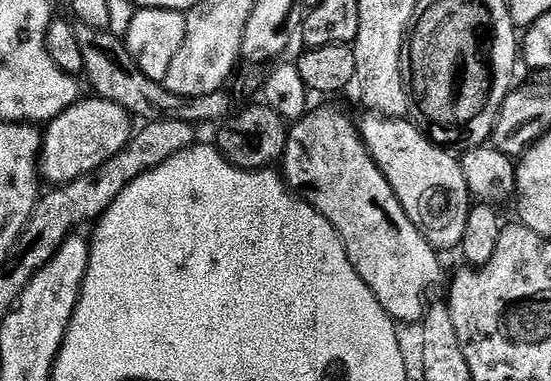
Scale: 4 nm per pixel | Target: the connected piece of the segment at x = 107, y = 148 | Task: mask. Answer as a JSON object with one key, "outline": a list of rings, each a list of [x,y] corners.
{"outline":[[[80,99],[72,108],[67,108],[46,125],[47,132],[45,128],[37,168],[42,179],[47,179],[51,186],[68,184],[86,172],[92,172],[131,141],[133,127],[129,113],[108,100],[90,99]]]}

